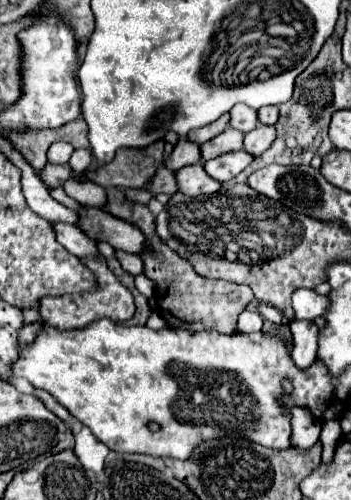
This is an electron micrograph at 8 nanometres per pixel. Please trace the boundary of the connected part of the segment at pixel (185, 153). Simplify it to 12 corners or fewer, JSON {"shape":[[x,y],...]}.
{"shape":[[179,139],[163,165],[177,171],[199,163],[199,145]]}

